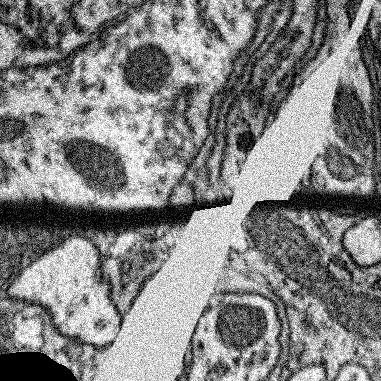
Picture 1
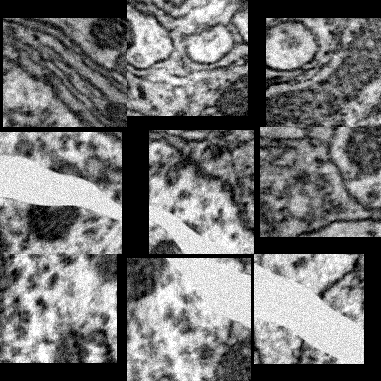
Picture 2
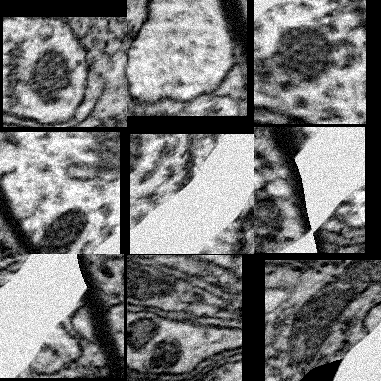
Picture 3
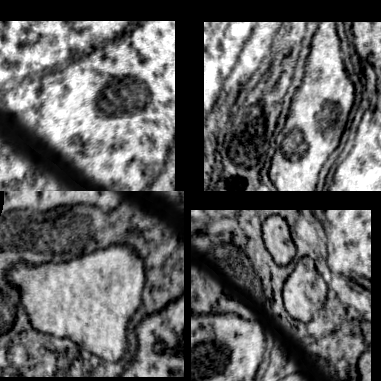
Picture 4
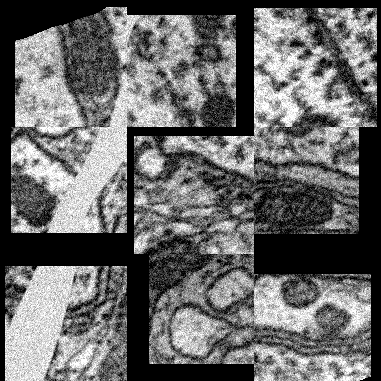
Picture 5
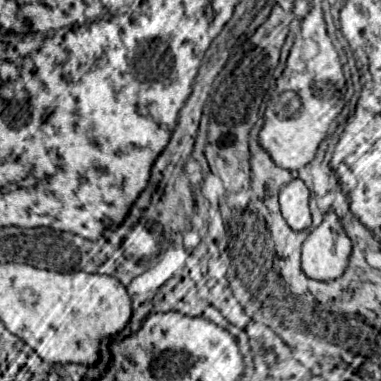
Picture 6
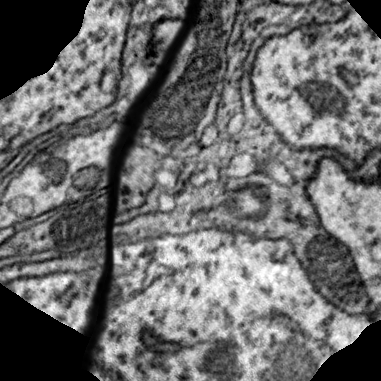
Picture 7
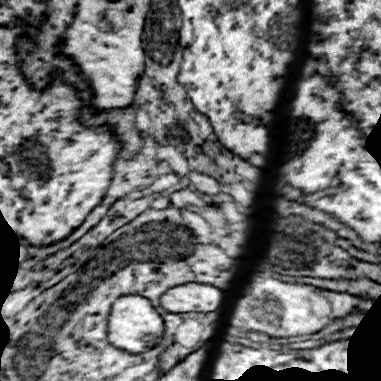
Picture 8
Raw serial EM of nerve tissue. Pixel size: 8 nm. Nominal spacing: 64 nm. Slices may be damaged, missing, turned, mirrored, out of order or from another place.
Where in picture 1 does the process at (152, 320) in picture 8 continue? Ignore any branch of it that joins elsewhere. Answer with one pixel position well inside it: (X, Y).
(371, 242)

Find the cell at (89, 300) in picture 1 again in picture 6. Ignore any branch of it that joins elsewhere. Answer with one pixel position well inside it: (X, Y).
(61, 318)

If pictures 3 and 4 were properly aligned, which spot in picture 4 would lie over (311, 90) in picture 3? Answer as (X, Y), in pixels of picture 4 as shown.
(163, 92)

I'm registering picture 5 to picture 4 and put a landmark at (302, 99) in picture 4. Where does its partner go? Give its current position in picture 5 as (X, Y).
(344, 292)

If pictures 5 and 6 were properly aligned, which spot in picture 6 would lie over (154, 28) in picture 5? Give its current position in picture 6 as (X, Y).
(7, 168)

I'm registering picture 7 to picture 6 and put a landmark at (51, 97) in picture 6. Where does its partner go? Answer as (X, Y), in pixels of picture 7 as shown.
(186, 350)

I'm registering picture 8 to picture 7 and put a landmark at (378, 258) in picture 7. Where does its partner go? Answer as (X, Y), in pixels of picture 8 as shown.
(123, 16)

